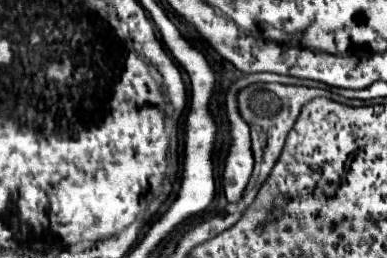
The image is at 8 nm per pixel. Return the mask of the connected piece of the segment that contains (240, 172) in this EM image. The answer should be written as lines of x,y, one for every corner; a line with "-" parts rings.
263,72
263,74
243,74
239,80
235,80
227,94
225,94
225,114
227,114
227,120
229,120
229,126
231,126
231,144
229,144
229,150
227,150
227,158
225,158
225,170
223,170
223,190
225,190
225,196
229,202
237,202
241,198
241,192
245,190
247,186
247,180
251,176
251,170
253,170
253,154
251,154
251,140
249,140
249,126
245,124
245,120
239,116
237,112
237,104
235,104
235,94
237,90
253,84
253,82
279,82
279,84
301,84
299,78
291,78
291,76
281,76
281,74
271,74
271,72

